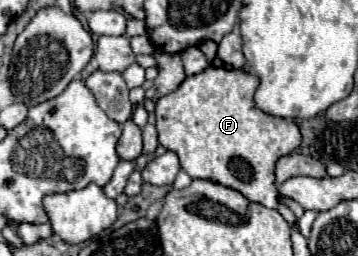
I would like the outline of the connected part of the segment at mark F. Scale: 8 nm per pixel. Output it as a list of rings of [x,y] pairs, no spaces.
[[[206,68],[202,74],[188,76],[182,86],[156,102],[158,140],[166,150],[174,150],[180,166],[196,180],[210,180],[242,192],[252,202],[278,210],[284,220],[296,228],[298,218],[278,200],[274,184],[274,164],[278,158],[294,152],[300,142],[300,130],[294,122],[264,114],[254,104],[258,76],[244,70]]]

